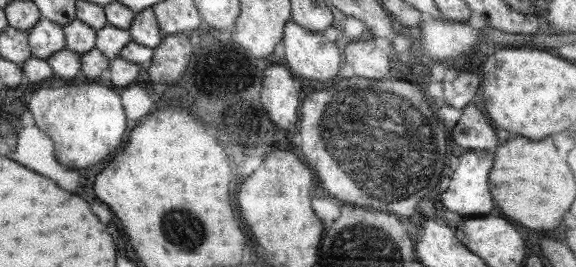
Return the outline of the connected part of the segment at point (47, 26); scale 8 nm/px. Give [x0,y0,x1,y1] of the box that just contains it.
[28,19,66,60]

